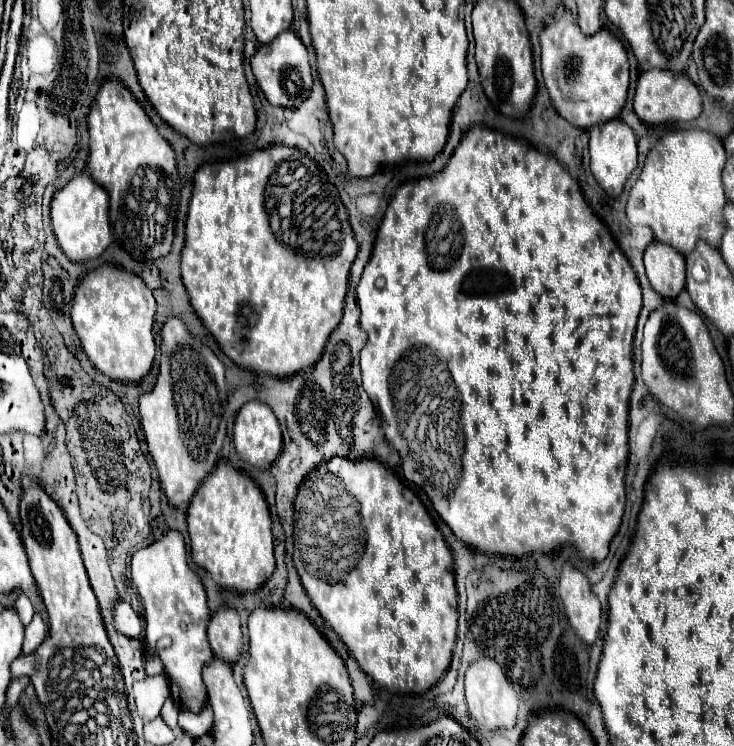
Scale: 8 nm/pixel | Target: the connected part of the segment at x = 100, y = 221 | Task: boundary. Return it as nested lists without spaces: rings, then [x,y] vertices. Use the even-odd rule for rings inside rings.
[[[86,172],[78,174],[54,194],[50,204],[50,220],[58,246],[72,262],[82,264],[94,260],[112,244],[112,232],[108,222],[108,192],[98,186]]]

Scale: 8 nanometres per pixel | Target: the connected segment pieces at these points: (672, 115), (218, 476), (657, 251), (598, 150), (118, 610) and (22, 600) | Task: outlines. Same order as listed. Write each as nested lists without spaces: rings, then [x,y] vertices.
[[[648,70],[648,72],[642,72],[638,78],[634,112],[642,122],[652,126],[668,124],[668,122],[692,122],[702,112],[702,98],[694,82],[690,82],[684,74],[676,76],[674,72]]]
[[[220,462],[214,468],[214,472],[208,474],[208,480],[204,480],[204,484],[200,484],[200,488],[196,490],[196,496],[192,498],[186,514],[188,514],[192,560],[196,566],[204,568],[220,588],[244,594],[256,592],[260,586],[266,584],[276,564],[272,550],[272,520],[262,490],[248,476],[238,472],[234,466]]]
[[[652,242],[644,252],[644,266],[650,286],[662,296],[674,300],[686,284],[686,262],[680,252],[662,242]]]
[[[616,118],[610,120],[608,124],[598,124],[590,128],[588,134],[590,134],[590,170],[596,182],[606,190],[606,194],[620,196],[628,176],[638,164],[638,148],[636,148],[636,136],[632,128]]]
[[[118,602],[114,608],[114,622],[116,630],[124,636],[130,638],[140,638],[142,636],[142,618],[132,610],[128,602]]]
[[[20,594],[20,596],[16,598],[16,602],[14,602],[14,610],[18,612],[18,616],[20,616],[20,620],[22,620],[24,626],[26,626],[34,616],[34,607],[32,602],[28,600],[26,594]]]

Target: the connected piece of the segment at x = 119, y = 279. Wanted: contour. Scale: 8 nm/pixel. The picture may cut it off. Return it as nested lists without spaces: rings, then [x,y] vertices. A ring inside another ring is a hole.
[[[112,264],[92,270],[76,288],[70,316],[82,348],[96,370],[124,384],[144,380],[156,356],[152,336],[156,302],[150,288],[138,276]]]

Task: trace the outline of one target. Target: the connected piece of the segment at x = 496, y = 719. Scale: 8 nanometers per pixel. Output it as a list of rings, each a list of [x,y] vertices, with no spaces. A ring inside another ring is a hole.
[[[478,658],[470,664],[466,672],[466,702],[468,712],[476,720],[478,728],[484,730],[498,730],[498,728],[514,728],[516,714],[518,714],[518,696],[512,688],[512,682],[506,678],[504,670],[496,660]]]

